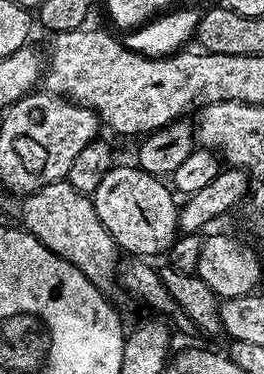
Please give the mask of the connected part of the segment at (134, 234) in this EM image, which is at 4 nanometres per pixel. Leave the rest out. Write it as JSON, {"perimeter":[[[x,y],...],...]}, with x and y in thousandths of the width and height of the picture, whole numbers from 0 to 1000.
{"perimeter":[[[519,441],[420,444],[394,481],[379,481],[348,527],[364,578],[379,578],[379,599],[409,610],[451,671],[477,676],[481,668],[481,682],[625,682],[682,623],[674,612],[682,551],[670,537],[659,543],[663,511],[617,479],[591,473],[587,465],[527,455]]]}

